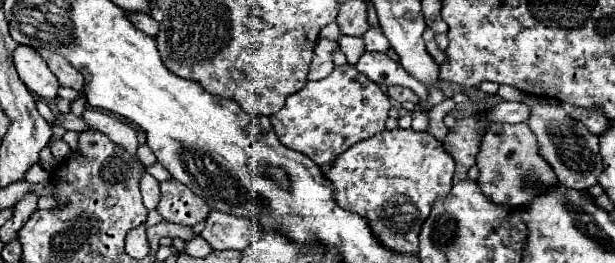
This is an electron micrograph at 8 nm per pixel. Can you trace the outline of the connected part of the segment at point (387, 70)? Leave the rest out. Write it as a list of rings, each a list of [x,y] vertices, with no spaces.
[[[364,52],[362,58],[356,64],[358,72],[366,74],[370,80],[374,80],[376,84],[400,84],[400,86],[408,86],[410,90],[414,90],[420,96],[420,102],[424,104],[428,100],[428,92],[426,88],[414,80],[404,68],[400,68],[398,62],[390,60],[386,54],[380,52]]]

